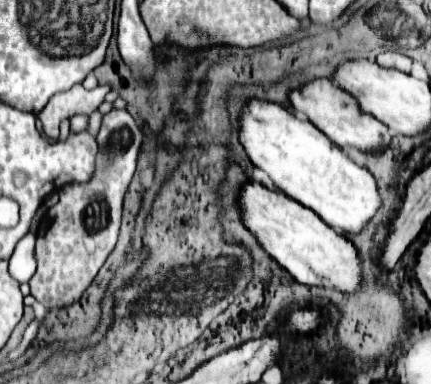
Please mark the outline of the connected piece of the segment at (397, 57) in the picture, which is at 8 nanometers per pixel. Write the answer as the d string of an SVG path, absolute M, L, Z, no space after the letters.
M382 52L376 56L376 62L384 68L396 68L402 72L410 72L410 68L412 68L412 58L398 54L398 52Z

